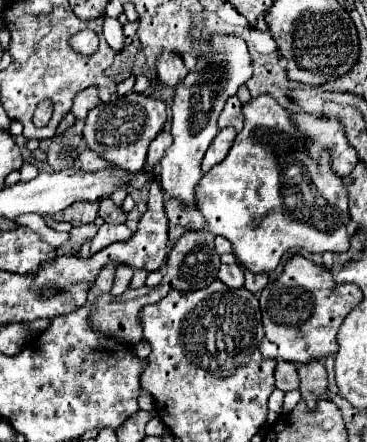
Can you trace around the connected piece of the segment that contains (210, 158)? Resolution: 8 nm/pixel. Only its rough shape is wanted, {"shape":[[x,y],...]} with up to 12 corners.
{"shape":[[223,128],[203,158],[203,172],[219,164],[233,146],[235,128]]}

